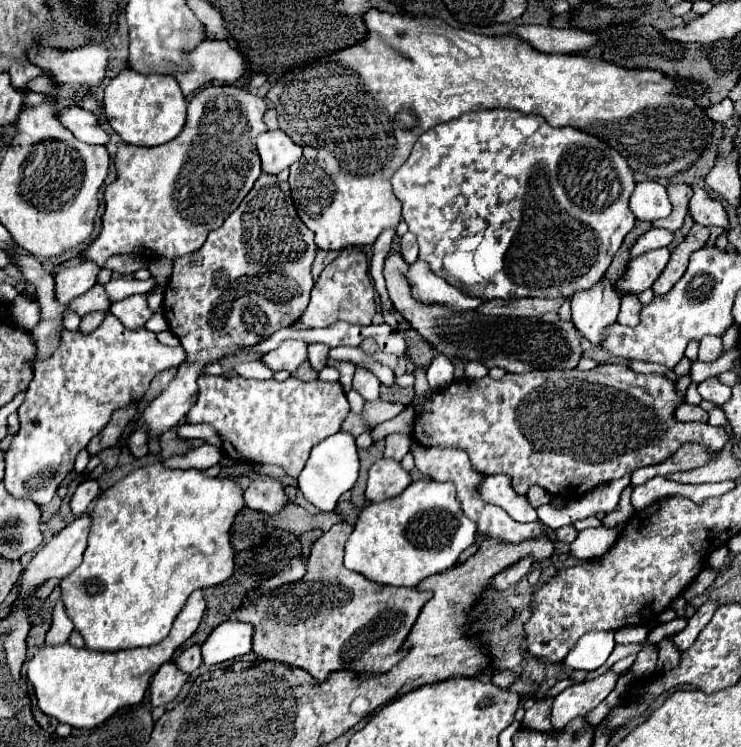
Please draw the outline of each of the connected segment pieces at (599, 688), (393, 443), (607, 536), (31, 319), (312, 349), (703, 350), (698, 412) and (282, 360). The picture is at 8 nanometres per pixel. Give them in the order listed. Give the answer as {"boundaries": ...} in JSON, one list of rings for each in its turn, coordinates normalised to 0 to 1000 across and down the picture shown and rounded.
{"boundaries":[[[[818,897],[815,902],[810,902],[799,910],[772,916],[761,926],[756,926],[748,934],[748,945],[745,945],[748,977],[761,975],[761,969],[767,969],[767,964],[772,964],[777,959],[791,959],[804,942],[810,942],[829,924],[834,908],[837,908],[837,902]]],[[[532,578],[521,586],[521,602],[518,610],[540,618],[553,605],[553,584],[543,578]]],[[[810,701],[807,707],[785,710],[780,720],[769,728],[769,736],[780,750],[799,750],[812,744],[831,723],[831,718],[834,718],[834,704],[818,707],[815,701]]],[[[22,396],[22,402],[13,410],[13,423],[19,434],[32,442],[43,442],[46,434],[54,431],[51,420],[54,420],[54,407],[49,407],[43,396]]],[[[424,458],[416,461],[416,482],[424,495],[432,498],[440,490],[443,471],[445,471],[445,463],[440,463],[440,461],[424,461]]],[[[950,450],[950,455],[945,455],[942,482],[947,482],[947,485],[964,485],[974,474],[977,474],[977,469],[974,469],[974,452],[972,450]]],[[[923,538],[918,546],[912,546],[912,562],[915,565],[955,565],[955,554],[945,544],[931,544]]],[[[383,455],[372,469],[354,477],[354,485],[367,495],[391,495],[397,498],[413,482],[413,458],[405,455]]]]}

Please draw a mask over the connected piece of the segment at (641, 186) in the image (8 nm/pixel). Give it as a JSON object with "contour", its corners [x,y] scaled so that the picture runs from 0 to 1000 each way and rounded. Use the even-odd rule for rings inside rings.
{"contour":[[[883,241],[861,244],[853,262],[850,262],[850,278],[861,295],[891,295],[904,286],[904,268],[899,260],[899,252]]]}

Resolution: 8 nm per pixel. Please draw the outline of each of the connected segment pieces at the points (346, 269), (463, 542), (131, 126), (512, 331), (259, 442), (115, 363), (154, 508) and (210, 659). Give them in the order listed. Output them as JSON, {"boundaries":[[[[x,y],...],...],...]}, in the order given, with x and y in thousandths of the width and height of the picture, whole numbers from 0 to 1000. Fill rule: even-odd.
{"boundaries":[[[[464,332],[459,343],[443,359],[437,359],[437,367],[432,367],[432,375],[421,386],[418,407],[405,428],[413,439],[437,439],[456,428],[483,436],[499,436],[505,420],[507,404],[505,404],[505,383],[497,367],[497,345],[483,332]]],[[[570,640],[556,645],[540,664],[499,675],[486,685],[478,712],[467,726],[464,755],[467,760],[491,768],[502,779],[559,787],[578,771],[615,758],[621,742],[642,726],[642,715],[642,701],[621,680],[621,669],[615,667],[615,651],[610,645],[588,645],[583,640]]],[[[167,91],[140,118],[140,150],[151,174],[170,190],[184,195],[216,195],[243,179],[251,161],[251,134],[235,102],[189,99]]],[[[526,340],[518,353],[518,372],[532,412],[553,431],[553,436],[570,447],[586,469],[615,482],[650,482],[659,493],[672,490],[683,498],[704,501],[718,495],[769,495],[777,493],[788,469],[783,463],[783,447],[772,431],[758,431],[753,420],[734,420],[729,426],[667,426],[645,418],[605,418],[580,407],[561,407],[551,391],[545,375],[545,359],[551,353],[540,340]]],[[[273,503],[267,517],[267,535],[251,557],[256,568],[275,565],[289,570],[300,584],[305,610],[324,618],[381,624],[397,643],[408,632],[418,600],[445,581],[459,578],[472,552],[462,514],[429,506],[421,511],[402,506],[372,511],[332,509],[327,503]]],[[[148,418],[138,428],[138,434],[121,447],[111,447],[108,442],[100,442],[100,444],[84,442],[78,466],[67,477],[49,482],[46,506],[35,522],[30,544],[24,546],[27,576],[19,584],[5,610],[8,613],[8,637],[5,637],[8,656],[22,667],[43,667],[43,669],[51,669],[54,677],[62,677],[73,667],[89,635],[97,629],[103,608],[116,600],[124,584],[130,584],[135,576],[143,573],[143,568],[148,565],[148,557],[162,546],[186,541],[194,533],[205,506],[224,493],[240,490],[246,482],[248,482],[246,466],[240,463],[227,466],[216,461],[211,455],[211,447],[200,444],[197,439],[173,442]]],[[[219,616],[197,621],[194,627],[175,632],[170,640],[159,643],[151,653],[146,653],[130,669],[127,683],[121,688],[124,691],[124,707],[121,707],[121,715],[119,715],[119,734],[113,739],[113,750],[81,782],[86,809],[89,809],[89,819],[97,827],[100,841],[113,851],[116,867],[124,867],[124,870],[132,870],[132,873],[157,873],[157,870],[170,870],[170,867],[181,867],[181,865],[205,865],[205,862],[213,862],[216,857],[221,857],[227,851],[229,841],[232,841],[235,827],[248,814],[254,798],[262,790],[281,787],[281,784],[289,784],[289,782],[300,782],[302,776],[308,776],[316,768],[316,734],[313,734],[313,726],[310,726],[310,710],[313,710],[316,693],[327,685],[329,677],[332,677],[329,675],[329,656],[316,640],[281,637],[273,629],[265,629],[265,627],[238,629],[238,627],[221,624]]],[[[305,830],[286,843],[286,849],[273,862],[273,889],[294,889],[313,881],[335,876],[340,867],[340,838]]]]}

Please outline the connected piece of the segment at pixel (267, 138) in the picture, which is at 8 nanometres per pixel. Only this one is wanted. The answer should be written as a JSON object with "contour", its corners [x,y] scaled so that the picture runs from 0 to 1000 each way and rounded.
{"contour":[[[381,174],[356,177],[345,185],[345,198],[354,214],[354,230],[375,233],[408,212],[408,198]]]}

